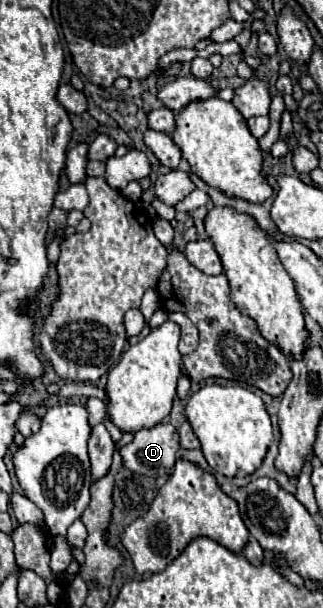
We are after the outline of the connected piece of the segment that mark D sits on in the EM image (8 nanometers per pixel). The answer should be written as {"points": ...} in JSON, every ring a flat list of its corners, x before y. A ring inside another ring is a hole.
{"points":[[159,423,153,429,141,429,135,439,121,447,123,463,141,475,169,475,179,451,179,433,171,423]]}

